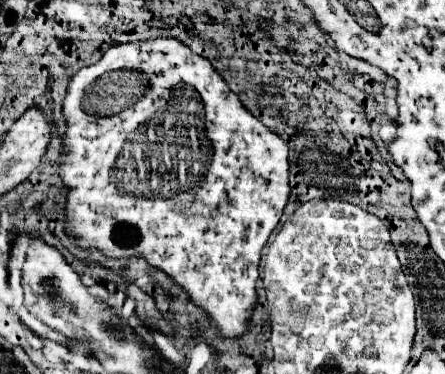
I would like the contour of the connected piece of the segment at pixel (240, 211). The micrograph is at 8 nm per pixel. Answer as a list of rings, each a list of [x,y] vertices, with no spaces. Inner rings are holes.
[[[159,37],[159,39],[155,39],[155,41],[133,41],[133,43],[123,43],[123,45],[115,45],[115,47],[111,47],[111,49],[109,49],[109,51],[105,51],[105,55],[103,55],[103,57],[101,57],[101,59],[99,59],[99,63],[93,63],[93,65],[89,65],[89,67],[83,67],[83,69],[79,69],[79,71],[77,71],[77,75],[75,75],[75,77],[73,77],[73,79],[71,79],[71,83],[69,83],[69,89],[67,89],[67,97],[65,97],[65,101],[63,101],[63,115],[65,115],[65,119],[67,119],[67,133],[65,133],[65,139],[63,139],[63,145],[65,145],[65,155],[63,155],[63,159],[61,159],[61,169],[59,169],[59,175],[61,175],[61,179],[63,179],[63,183],[65,183],[65,185],[67,185],[67,187],[69,187],[69,195],[67,195],[67,227],[65,227],[65,233],[69,233],[69,235],[75,235],[75,237],[77,237],[77,245],[79,245],[79,247],[99,247],[99,249],[101,249],[101,251],[103,251],[103,253],[105,253],[105,255],[107,255],[107,257],[131,257],[131,255],[143,255],[143,257],[145,257],[145,259],[147,259],[147,261],[149,261],[149,265],[153,265],[153,267],[159,267],[159,269],[163,269],[163,271],[165,271],[165,273],[169,273],[169,275],[171,275],[171,277],[173,277],[173,279],[175,279],[175,281],[177,281],[177,283],[179,283],[179,285],[181,285],[181,287],[183,287],[183,289],[185,289],[185,291],[187,291],[187,293],[189,293],[189,297],[191,297],[191,299],[193,299],[193,301],[195,301],[195,303],[197,303],[197,305],[199,305],[199,307],[203,307],[203,309],[205,309],[205,311],[207,311],[207,313],[209,313],[209,315],[211,315],[211,319],[213,319],[213,323],[215,323],[215,325],[217,325],[217,327],[219,327],[219,329],[221,329],[221,333],[223,333],[223,335],[225,335],[225,337],[237,337],[237,335],[241,335],[241,333],[243,333],[243,331],[245,331],[245,323],[247,323],[247,319],[249,319],[249,317],[251,317],[251,311],[253,311],[253,307],[255,307],[255,303],[257,303],[257,293],[255,293],[255,281],[257,281],[257,277],[259,277],[259,273],[257,273],[257,267],[259,267],[259,257],[261,257],[261,249],[263,249],[263,245],[265,245],[265,243],[267,243],[267,239],[269,239],[269,235],[271,235],[271,233],[273,233],[273,229],[275,229],[275,227],[277,227],[277,223],[279,223],[279,219],[281,219],[281,213],[283,213],[283,207],[285,207],[285,203],[287,203],[287,199],[289,199],[289,163],[287,163],[287,145],[285,145],[285,143],[283,143],[283,139],[281,139],[281,137],[279,137],[279,135],[275,135],[275,133],[273,133],[273,131],[269,131],[269,129],[267,129],[267,127],[265,127],[265,125],[263,125],[263,123],[259,123],[259,119],[257,119],[257,117],[253,117],[253,113],[251,113],[251,111],[249,111],[249,109],[247,109],[247,107],[245,107],[245,105],[243,105],[243,103],[241,103],[241,101],[239,101],[239,97],[237,97],[237,95],[235,95],[235,93],[233,93],[233,91],[231,91],[231,89],[229,89],[229,85],[227,85],[227,83],[225,83],[225,79],[223,79],[223,77],[221,77],[221,75],[219,75],[219,73],[217,73],[217,71],[215,71],[215,67],[213,67],[213,65],[211,65],[211,63],[209,63],[209,59],[205,59],[205,57],[201,57],[201,55],[197,55],[197,53],[193,53],[193,51],[191,51],[191,49],[189,49],[189,47],[187,47],[187,45],[185,45],[185,43],[181,43],[181,41],[179,41],[179,39],[173,39],[173,37],[169,37],[169,39],[163,39],[163,37]],[[143,81],[145,81],[145,83],[147,83],[147,85],[149,85],[149,87],[151,87],[151,91],[145,91],[145,89],[143,89]],[[181,183],[185,183],[185,185],[195,185],[195,187],[193,187],[193,189],[187,189],[187,191],[181,191],[181,193],[175,193],[175,195],[173,195],[173,197],[163,197],[163,193],[157,193],[157,191],[155,191],[155,189],[153,189],[153,187],[155,187],[155,185],[181,185]]]

